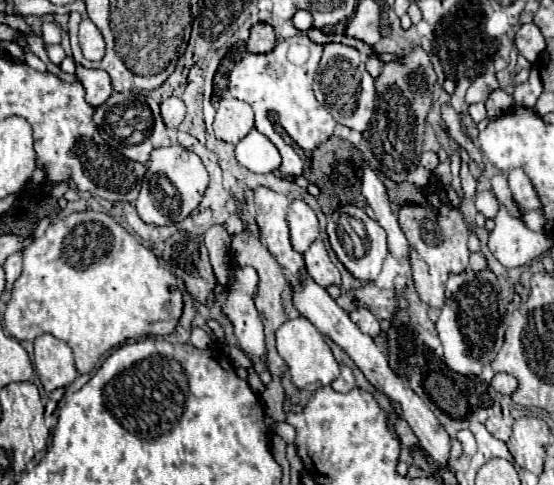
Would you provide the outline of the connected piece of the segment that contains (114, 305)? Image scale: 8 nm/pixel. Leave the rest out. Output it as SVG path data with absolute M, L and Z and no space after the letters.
M74 212L68 218L46 228L44 236L36 238L24 248L24 268L12 286L10 300L4 310L4 328L16 340L34 342L40 334L52 334L64 340L76 360L80 374L90 374L98 360L126 340L140 340L142 336L166 336L174 332L182 316L184 298L178 278L160 266L152 250L144 248L132 234L128 234L112 216L102 212Z

